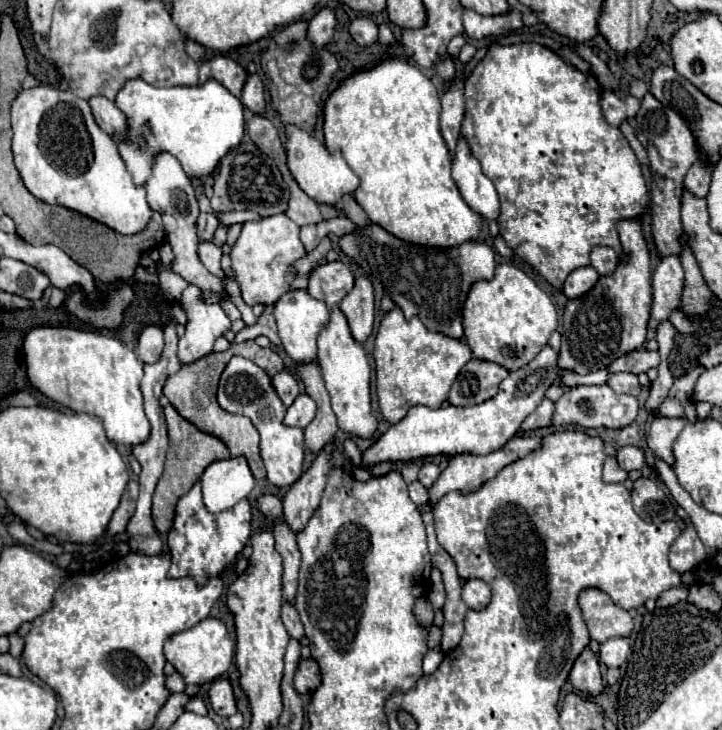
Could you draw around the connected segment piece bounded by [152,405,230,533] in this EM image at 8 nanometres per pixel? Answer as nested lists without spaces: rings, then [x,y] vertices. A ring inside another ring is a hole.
[[[172,405],[164,407],[164,417],[166,417],[166,425],[168,425],[168,437],[170,437],[170,447],[166,453],[166,463],[164,463],[164,473],[156,485],[154,491],[154,499],[152,499],[152,517],[154,517],[154,527],[160,533],[168,533],[174,521],[174,505],[176,501],[190,491],[190,487],[202,477],[204,469],[208,467],[208,463],[216,461],[216,459],[226,459],[230,455],[230,449],[226,447],[226,443],[214,435],[208,435],[204,431],[200,431],[196,425],[192,425],[190,421],[186,421]]]

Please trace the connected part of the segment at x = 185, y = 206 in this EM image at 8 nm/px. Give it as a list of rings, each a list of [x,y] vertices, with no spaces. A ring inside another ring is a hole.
[[[168,153],[156,155],[156,165],[152,169],[152,177],[146,183],[146,199],[152,211],[158,211],[164,221],[166,231],[176,231],[174,237],[170,235],[168,241],[172,241],[172,251],[174,251],[174,261],[172,261],[172,271],[180,277],[184,277],[188,283],[208,289],[208,291],[222,291],[226,285],[224,281],[216,279],[208,269],[200,263],[198,257],[198,201],[194,195],[192,181],[184,175],[180,163],[176,157]]]

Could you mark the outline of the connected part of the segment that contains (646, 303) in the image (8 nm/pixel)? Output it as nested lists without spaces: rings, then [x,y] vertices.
[[[620,221],[618,233],[624,251],[630,253],[626,263],[618,263],[612,277],[600,277],[588,295],[568,301],[564,309],[558,365],[578,375],[606,369],[612,361],[632,353],[634,349],[640,349],[646,341],[646,327],[652,305],[650,253],[642,237],[640,221]]]

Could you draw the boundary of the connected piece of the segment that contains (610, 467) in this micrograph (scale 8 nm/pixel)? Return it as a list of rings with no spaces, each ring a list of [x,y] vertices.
[[[606,457],[606,469],[604,469],[604,481],[606,483],[624,483],[628,479],[628,473],[620,469],[618,461],[614,457]]]

